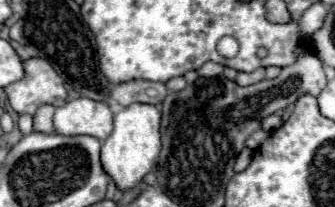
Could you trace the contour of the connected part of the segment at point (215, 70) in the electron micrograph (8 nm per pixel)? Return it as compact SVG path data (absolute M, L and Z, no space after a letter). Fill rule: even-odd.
M208 61L208 63L204 63L204 65L198 69L198 75L200 75L200 77L206 77L206 79L212 79L212 77L220 77L222 71L224 71L222 65Z

